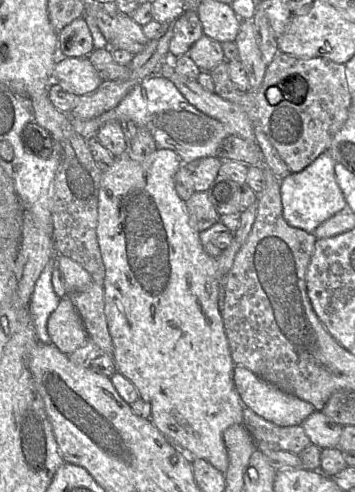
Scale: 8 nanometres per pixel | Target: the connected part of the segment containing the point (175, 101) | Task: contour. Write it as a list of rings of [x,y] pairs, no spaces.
[[[149,76],[137,83],[124,98],[112,109],[89,120],[70,118],[74,130],[86,140],[96,138],[98,130],[108,121],[132,121],[138,127],[144,127],[153,136],[158,148],[175,151],[182,164],[187,164],[195,159],[217,156],[222,141],[230,135],[229,128],[217,119],[208,116],[190,104],[169,79],[163,76]]]

